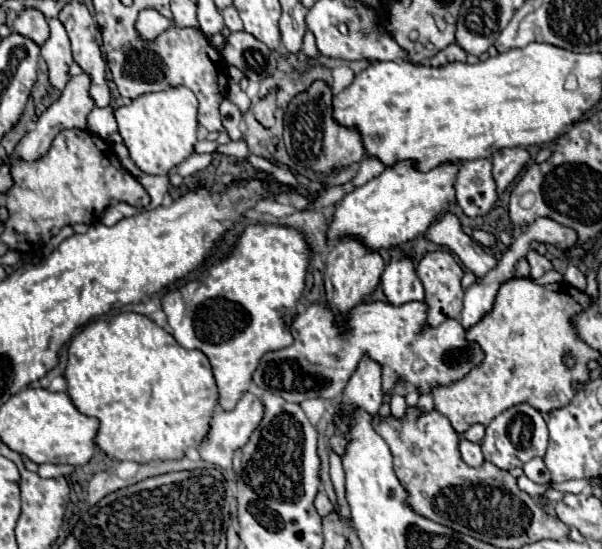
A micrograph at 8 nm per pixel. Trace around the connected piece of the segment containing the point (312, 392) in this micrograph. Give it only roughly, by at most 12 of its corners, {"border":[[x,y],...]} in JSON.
{"border":[[364,302],[336,326],[294,316],[294,344],[252,382],[288,402],[338,398],[362,354],[420,392],[482,362],[458,320],[426,304]]}

